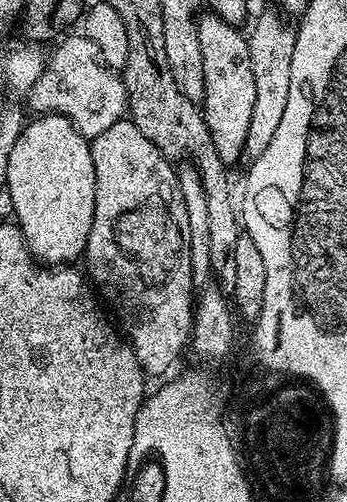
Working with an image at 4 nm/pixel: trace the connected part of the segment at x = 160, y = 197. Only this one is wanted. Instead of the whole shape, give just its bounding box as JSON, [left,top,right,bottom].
[84,119,196,377]

